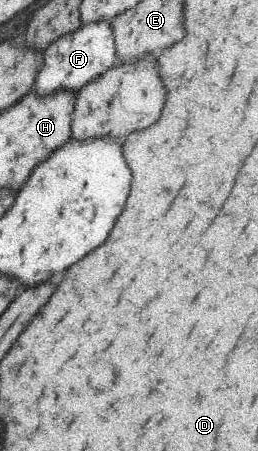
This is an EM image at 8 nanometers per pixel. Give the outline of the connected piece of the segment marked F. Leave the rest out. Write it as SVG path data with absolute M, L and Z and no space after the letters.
M106 20L80 24L74 32L62 34L58 40L54 40L43 51L41 69L35 76L32 88L38 96L48 96L58 90L70 90L76 92L102 72L106 72L110 66L118 62L114 50L114 34L112 26Z

